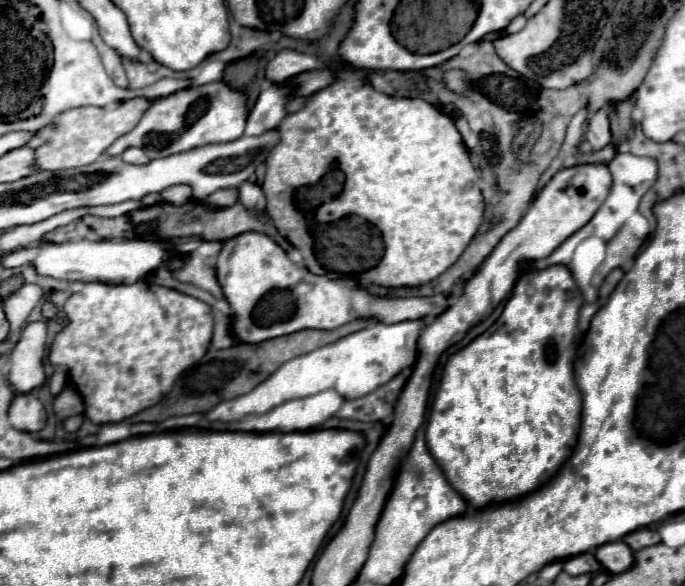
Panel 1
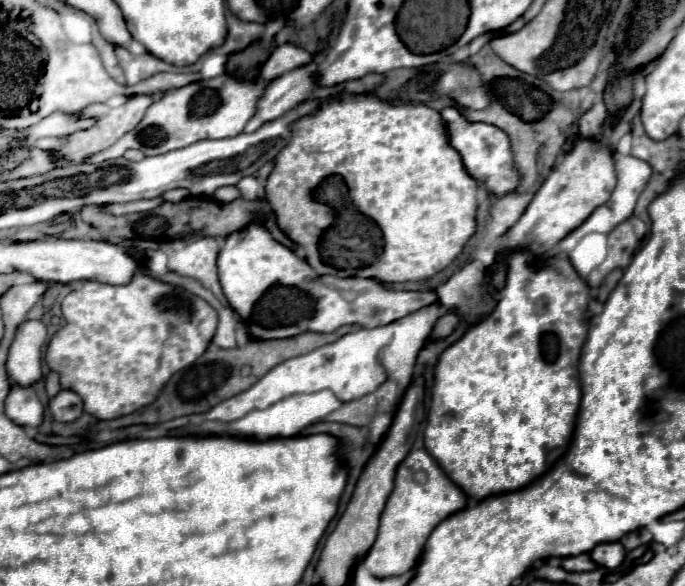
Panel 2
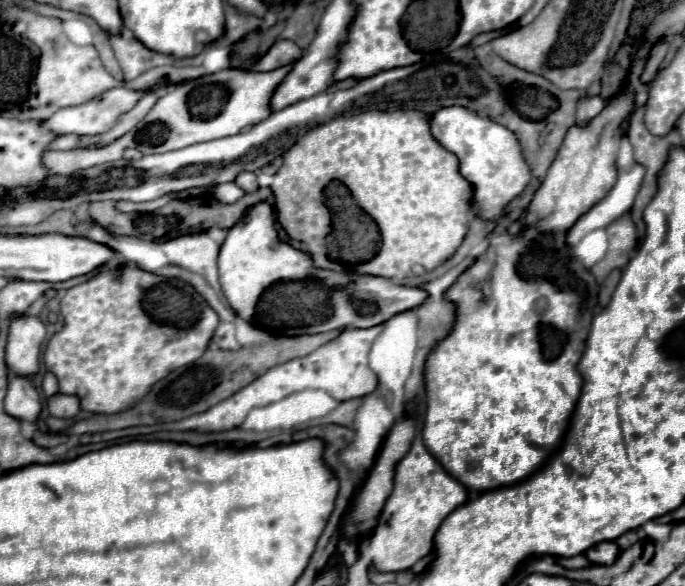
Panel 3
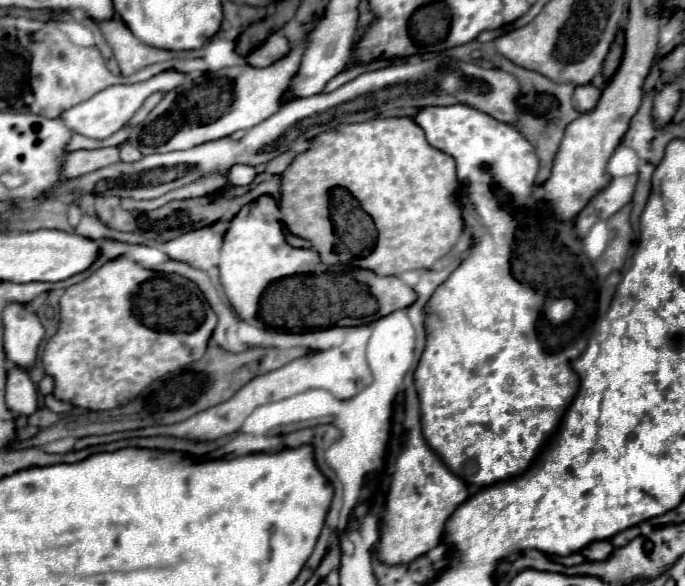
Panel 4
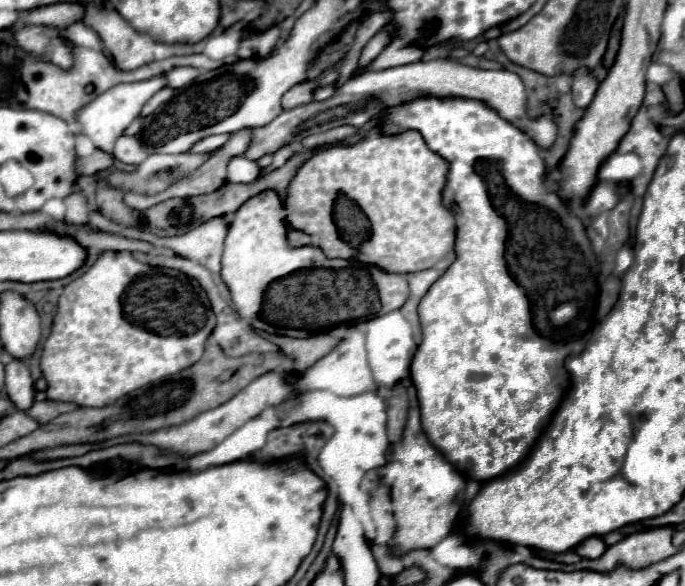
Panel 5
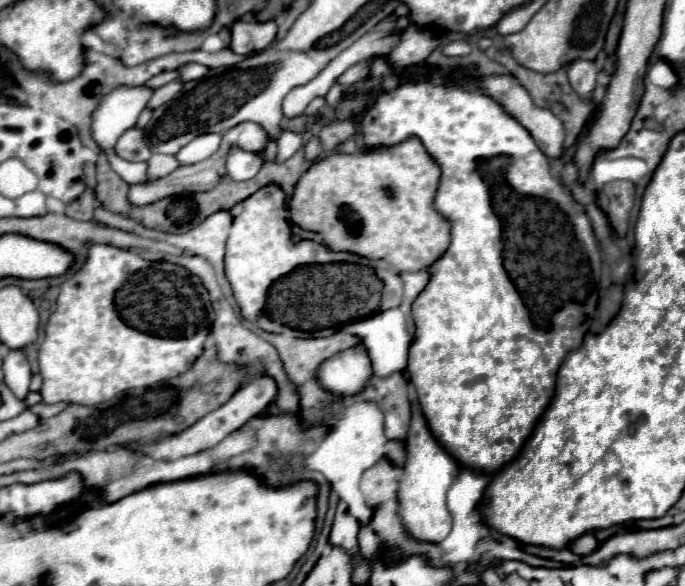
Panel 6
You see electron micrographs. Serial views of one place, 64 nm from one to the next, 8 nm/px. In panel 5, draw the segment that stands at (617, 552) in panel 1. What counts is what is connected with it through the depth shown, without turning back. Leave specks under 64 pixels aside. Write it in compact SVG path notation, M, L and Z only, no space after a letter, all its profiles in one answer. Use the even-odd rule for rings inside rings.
M588 538L584 540L574 552L580 554L582 558L600 558L608 546L604 544L602 538Z

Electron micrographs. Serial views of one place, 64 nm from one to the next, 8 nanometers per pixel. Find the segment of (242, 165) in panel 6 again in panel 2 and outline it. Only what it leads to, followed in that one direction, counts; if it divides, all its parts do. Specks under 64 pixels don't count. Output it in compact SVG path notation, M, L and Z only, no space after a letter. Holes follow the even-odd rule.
M254 176L242 178L236 188L240 190L240 196L244 200L262 200L264 198L264 186L260 186L260 182Z

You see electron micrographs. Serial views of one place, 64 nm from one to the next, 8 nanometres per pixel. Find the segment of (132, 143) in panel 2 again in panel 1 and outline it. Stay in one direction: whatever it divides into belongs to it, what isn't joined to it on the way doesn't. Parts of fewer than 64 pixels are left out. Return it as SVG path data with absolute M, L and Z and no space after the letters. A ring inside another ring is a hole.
M212 82L200 88L186 88L152 102L150 110L142 116L138 126L118 138L108 150L106 156L118 156L126 148L142 148L148 158L166 158L178 152L188 152L206 144L222 144L238 140L244 134L246 126L246 96L234 92L224 82Z

